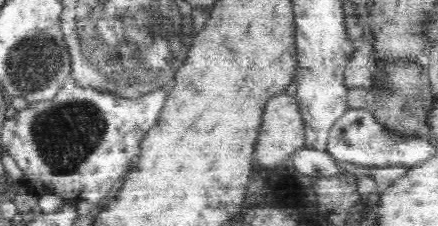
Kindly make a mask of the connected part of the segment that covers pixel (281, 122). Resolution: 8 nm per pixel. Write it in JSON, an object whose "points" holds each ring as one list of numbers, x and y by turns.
{"points":[[280,92,274,95,266,105,262,120,261,130,254,147,253,160,262,168,272,169,276,165,281,165,290,158,296,150,304,147,305,143,305,123,300,111,300,103,296,97]]}

